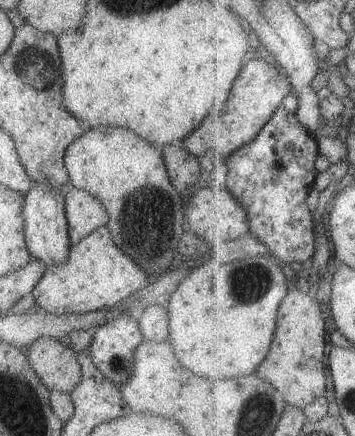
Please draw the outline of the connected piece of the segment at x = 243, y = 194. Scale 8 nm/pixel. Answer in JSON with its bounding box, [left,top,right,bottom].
[211,107,319,262]

